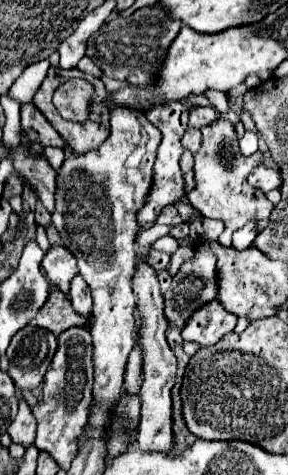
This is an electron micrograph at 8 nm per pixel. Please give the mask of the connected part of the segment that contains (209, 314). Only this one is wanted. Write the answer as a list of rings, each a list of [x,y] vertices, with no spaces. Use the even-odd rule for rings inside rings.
[[[220,302],[204,304],[200,310],[192,314],[186,328],[182,330],[182,338],[190,342],[198,342],[200,346],[216,344],[224,334],[232,332],[236,326],[236,316],[226,312]]]

